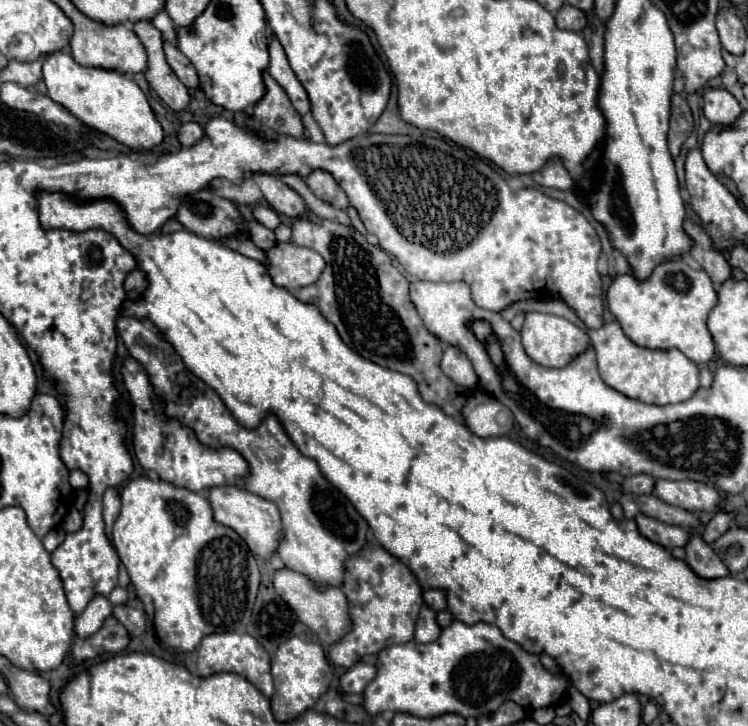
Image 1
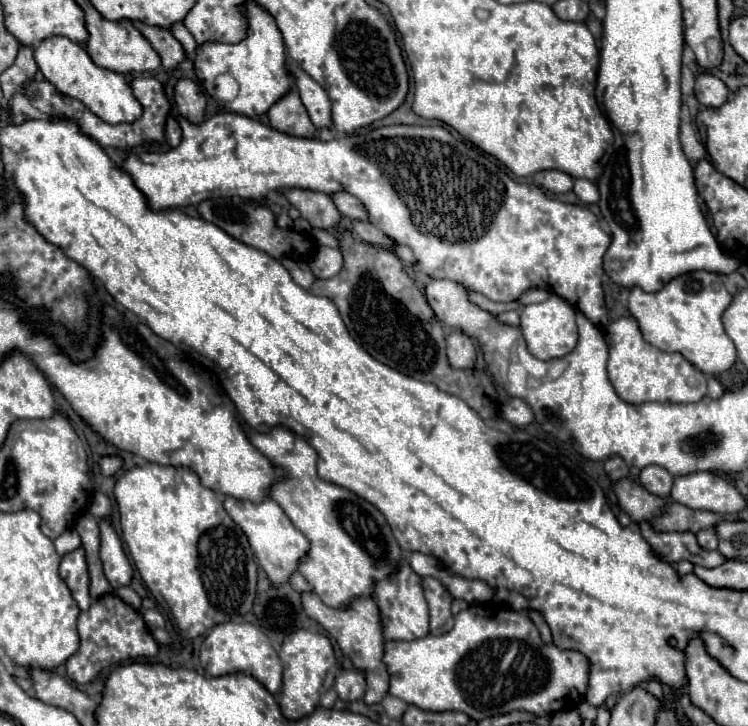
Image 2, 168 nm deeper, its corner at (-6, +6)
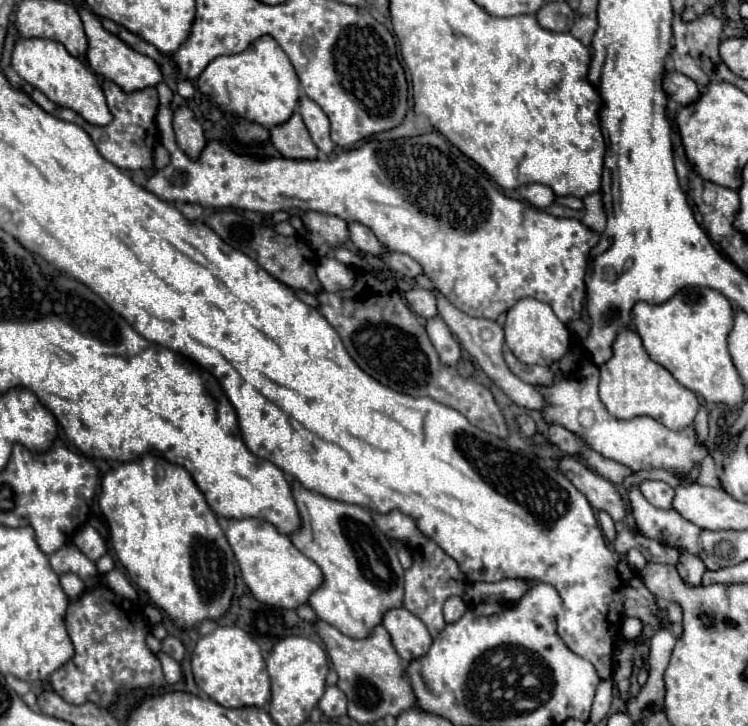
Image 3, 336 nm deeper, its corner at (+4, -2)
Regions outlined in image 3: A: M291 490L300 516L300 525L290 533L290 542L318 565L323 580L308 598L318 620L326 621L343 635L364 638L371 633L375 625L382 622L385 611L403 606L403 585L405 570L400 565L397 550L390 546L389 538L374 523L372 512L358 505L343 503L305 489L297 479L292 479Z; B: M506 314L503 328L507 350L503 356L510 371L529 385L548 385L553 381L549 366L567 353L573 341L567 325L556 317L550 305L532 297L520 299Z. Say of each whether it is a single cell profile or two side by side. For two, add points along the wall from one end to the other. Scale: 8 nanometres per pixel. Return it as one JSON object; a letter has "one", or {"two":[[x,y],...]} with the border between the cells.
{"A":"one","B":{"two":[[507,350],[522,362],[548,366]]}}

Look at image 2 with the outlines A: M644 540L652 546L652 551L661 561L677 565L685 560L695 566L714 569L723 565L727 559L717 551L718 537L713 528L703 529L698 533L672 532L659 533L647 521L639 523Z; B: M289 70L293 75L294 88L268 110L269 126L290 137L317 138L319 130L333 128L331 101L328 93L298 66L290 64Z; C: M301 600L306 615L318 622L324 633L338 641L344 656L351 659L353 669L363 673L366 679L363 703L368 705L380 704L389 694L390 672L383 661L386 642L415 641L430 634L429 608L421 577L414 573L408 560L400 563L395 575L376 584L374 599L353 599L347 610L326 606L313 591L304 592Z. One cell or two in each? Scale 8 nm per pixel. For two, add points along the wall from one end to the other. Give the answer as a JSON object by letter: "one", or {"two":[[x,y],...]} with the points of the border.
{"A":{"two":[[695,534],[695,540],[704,549],[716,550]]},"B":{"two":[[294,86],[303,106],[307,110],[309,119],[319,129]]},"C":{"two":[[374,599],[381,616],[382,634],[387,640]]}}

